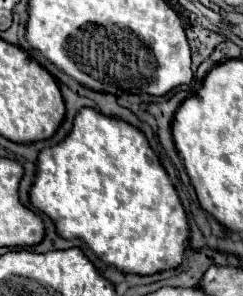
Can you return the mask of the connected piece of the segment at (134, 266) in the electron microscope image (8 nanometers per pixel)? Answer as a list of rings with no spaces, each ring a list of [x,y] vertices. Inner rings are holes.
[[[82,108],[74,116],[70,134],[60,144],[44,148],[38,154],[30,202],[54,222],[58,236],[84,240],[102,262],[124,274],[156,274],[176,268],[182,262],[190,230],[186,212],[166,170],[140,130],[94,108]]]

